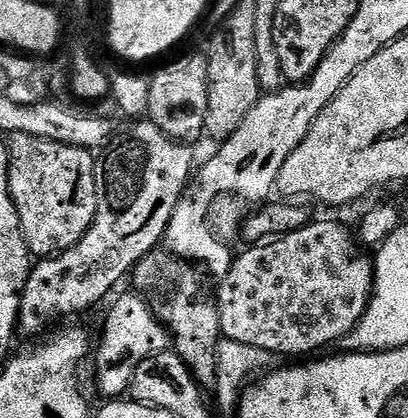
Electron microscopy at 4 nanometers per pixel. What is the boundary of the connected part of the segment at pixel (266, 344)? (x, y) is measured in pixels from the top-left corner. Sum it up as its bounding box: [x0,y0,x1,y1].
[215,220,376,360]

